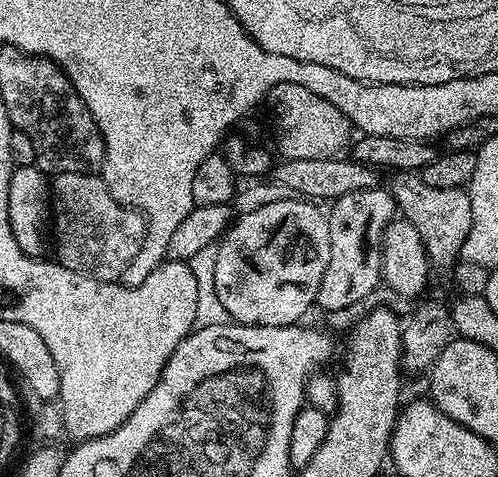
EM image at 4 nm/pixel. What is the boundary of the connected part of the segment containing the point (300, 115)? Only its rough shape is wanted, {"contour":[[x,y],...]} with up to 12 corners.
{"contour":[[299,84],[265,99],[284,159],[327,159],[355,138],[349,117]]}

